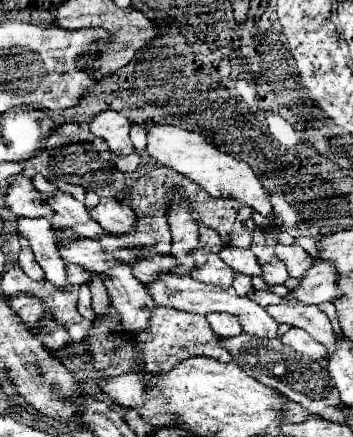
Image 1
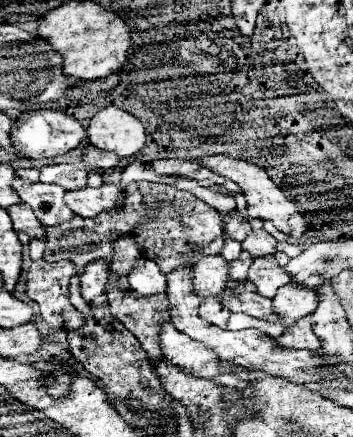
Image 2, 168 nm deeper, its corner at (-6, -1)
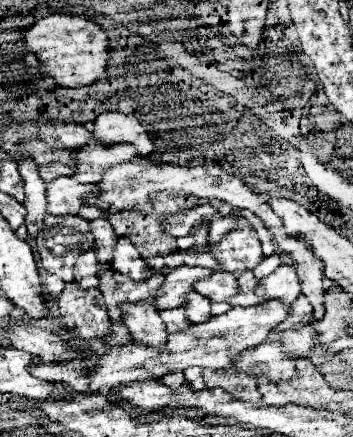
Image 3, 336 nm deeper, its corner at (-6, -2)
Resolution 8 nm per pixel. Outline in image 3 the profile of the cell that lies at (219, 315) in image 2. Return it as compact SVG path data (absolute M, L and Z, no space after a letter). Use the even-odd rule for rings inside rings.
M190 291L182 303L186 309L186 319L190 323L204 323L210 319L210 299L202 297L196 291Z

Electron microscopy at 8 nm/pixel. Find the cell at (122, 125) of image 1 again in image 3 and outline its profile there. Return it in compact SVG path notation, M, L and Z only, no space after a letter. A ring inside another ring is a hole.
M118 111L112 113L102 113L96 121L94 121L94 135L100 137L104 143L132 143L132 145L148 145L148 149L144 149L144 155L152 153L150 149L150 137L144 131L142 123L134 117L134 115L124 115Z

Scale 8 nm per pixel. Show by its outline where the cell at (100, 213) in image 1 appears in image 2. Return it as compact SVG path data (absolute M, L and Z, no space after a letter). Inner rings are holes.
M104 184L98 190L84 188L80 192L66 192L64 200L78 216L96 218L102 212L122 210L126 202L126 194L114 184Z

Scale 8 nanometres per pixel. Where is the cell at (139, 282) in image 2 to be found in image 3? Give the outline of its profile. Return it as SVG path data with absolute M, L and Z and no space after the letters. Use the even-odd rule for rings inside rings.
M118 237L118 243L114 247L114 255L110 259L110 265L118 273L128 275L134 281L144 281L144 275L148 271L146 261L140 257L136 247L126 237Z

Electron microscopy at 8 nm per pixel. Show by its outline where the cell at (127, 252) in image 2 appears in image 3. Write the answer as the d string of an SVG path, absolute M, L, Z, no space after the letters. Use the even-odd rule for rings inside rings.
M104 217L94 219L90 223L90 227L92 227L92 235L94 235L96 251L100 253L100 259L108 261L110 255L112 255L112 249L116 245L116 233L114 233L114 229L110 227L110 223Z

